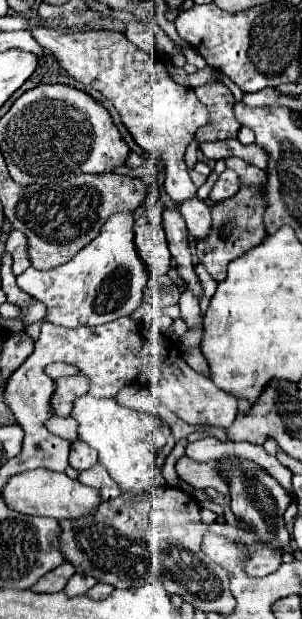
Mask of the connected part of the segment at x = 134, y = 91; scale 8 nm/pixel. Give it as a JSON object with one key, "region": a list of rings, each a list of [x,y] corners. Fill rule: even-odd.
{"region":[[[37,27],[31,29],[31,33],[35,41],[51,51],[65,73],[85,85],[99,89],[101,95],[115,105],[137,145],[161,159],[161,163],[165,165],[165,191],[169,193],[173,203],[195,197],[197,187],[189,177],[183,155],[193,141],[193,133],[199,127],[209,125],[211,119],[207,105],[197,99],[193,89],[171,81],[165,75],[163,61],[135,47],[131,41],[127,41],[123,33],[87,31],[63,35],[49,27]]]}

